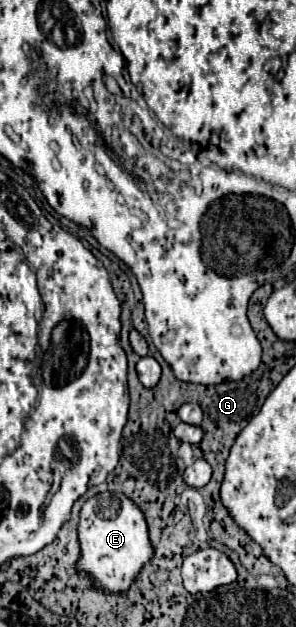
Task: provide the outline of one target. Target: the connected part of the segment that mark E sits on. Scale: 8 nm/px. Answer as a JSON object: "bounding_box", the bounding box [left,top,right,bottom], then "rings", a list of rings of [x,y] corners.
{"bounding_box":[77,491,153,593],"rings":[[[117,491],[97,493],[83,503],[79,521],[79,543],[81,559],[77,567],[91,573],[95,587],[113,593],[127,591],[139,569],[153,555],[143,513],[139,511],[139,507],[135,507],[135,503],[131,503],[131,499],[127,499],[127,495]]]}

